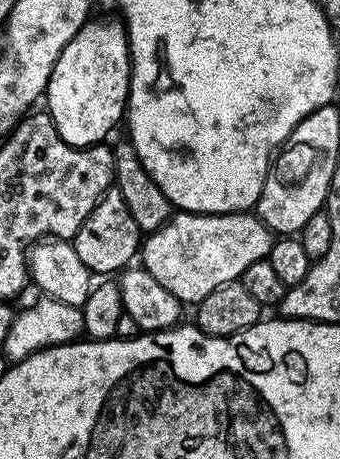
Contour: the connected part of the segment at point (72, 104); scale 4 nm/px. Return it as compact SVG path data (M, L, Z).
M96 18L88 19L81 30L77 30L77 34L69 42L69 46L65 46L65 50L61 50L61 58L57 58L57 62L53 66L53 74L47 83L45 93L45 111L50 114L51 120L55 123L57 134L67 144L72 144L75 148L90 148L93 144L102 144L108 138L107 135L114 130L115 127L120 127L121 121L124 119L127 111L127 94L129 91L129 81L131 79L131 57L129 55L129 45L127 42L127 29L122 19L116 20L95 20Z

